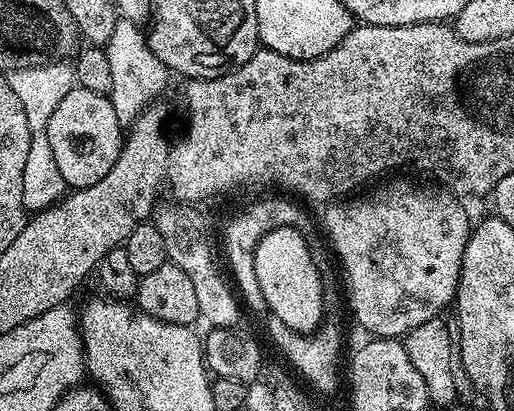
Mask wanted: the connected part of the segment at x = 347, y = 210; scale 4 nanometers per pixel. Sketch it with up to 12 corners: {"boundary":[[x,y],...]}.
{"boundary":[[458,195],[324,207],[351,318],[400,339],[457,297]]}

